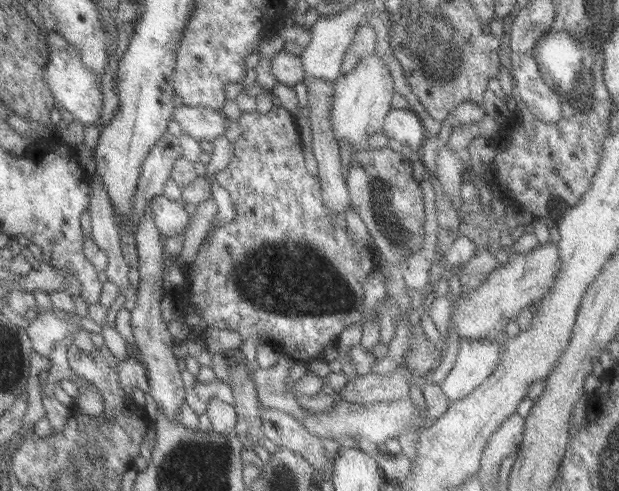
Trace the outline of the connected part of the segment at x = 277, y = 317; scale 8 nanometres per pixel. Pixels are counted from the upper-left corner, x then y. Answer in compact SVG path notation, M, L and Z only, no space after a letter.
M274 106L267 113L245 113L236 121L241 128L241 134L233 143L233 157L229 165L221 172L214 174L221 187L224 187L230 194L235 208L235 217L231 221L224 221L213 226L200 245L197 257L188 265L184 266L186 278L183 287L189 289L189 301L199 310L199 316L207 327L211 329L235 331L241 335L243 342L247 339L253 340L257 346L270 346L277 353L283 353L291 357L291 360L299 363L309 363L316 358L323 358L323 352L327 347L335 347L339 335L351 325L359 323L361 327L367 323L380 321L375 315L376 310L367 310L364 306L363 284L371 271L377 269L377 262L374 259L371 249L365 249L361 244L352 242L347 232L347 221L345 215L330 216L324 206L322 196L322 185L318 176L314 176L307 171L305 158L303 157L302 141L298 136L295 124L295 116L284 107Z

